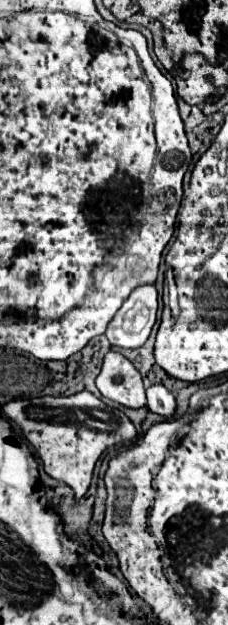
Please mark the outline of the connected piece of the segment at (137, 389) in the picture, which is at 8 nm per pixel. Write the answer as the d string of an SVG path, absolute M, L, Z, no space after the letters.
M109 351L97 375L97 389L103 397L123 407L145 407L145 387L141 373L117 351Z

